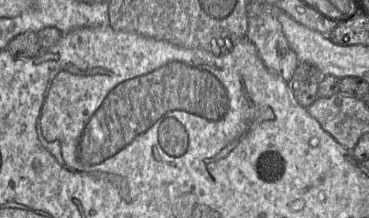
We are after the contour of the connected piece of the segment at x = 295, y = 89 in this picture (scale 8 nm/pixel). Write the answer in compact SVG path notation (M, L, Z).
M300 64L287 82L289 92L303 107L309 107L318 98L318 88L325 75L318 67Z

